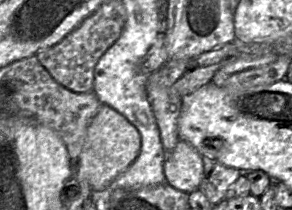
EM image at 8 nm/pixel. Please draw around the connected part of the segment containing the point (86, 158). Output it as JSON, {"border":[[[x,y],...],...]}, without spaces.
{"border":[[[102,104],[88,125],[77,163],[78,174],[93,191],[104,190],[135,161],[140,150],[141,136],[137,128],[110,106]]]}

